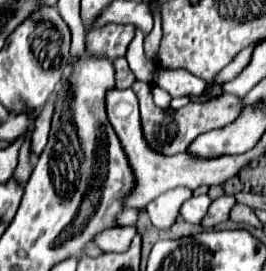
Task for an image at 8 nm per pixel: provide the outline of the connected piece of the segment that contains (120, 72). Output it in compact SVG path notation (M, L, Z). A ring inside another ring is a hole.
M115 59L113 61L115 63L115 83L117 83L117 89L127 89L127 87L131 87L133 85L133 81L135 81L135 75L133 75L133 71L129 69L129 65L127 65L127 61L125 59Z

